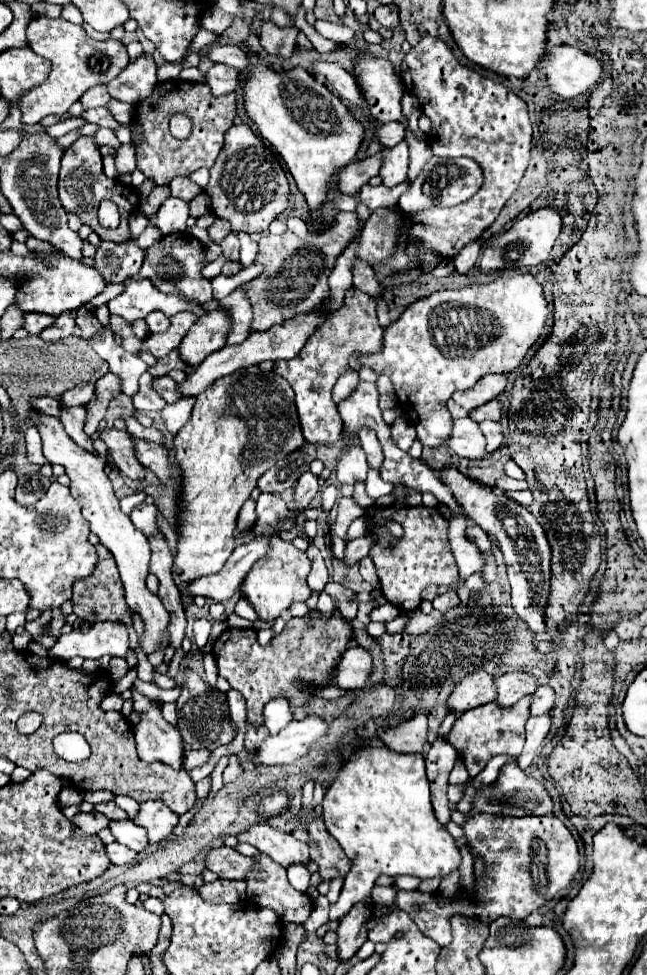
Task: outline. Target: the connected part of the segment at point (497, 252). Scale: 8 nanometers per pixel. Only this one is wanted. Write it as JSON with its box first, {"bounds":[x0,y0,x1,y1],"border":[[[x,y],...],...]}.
{"bounds":[479,205,563,273],"border":[[[547,205],[547,207],[541,207],[537,211],[531,211],[527,213],[525,217],[517,219],[507,231],[503,231],[499,237],[491,239],[481,257],[479,257],[479,267],[483,273],[489,273],[489,271],[495,271],[495,269],[507,269],[507,267],[521,267],[521,265],[539,265],[543,261],[549,259],[549,253],[551,253],[551,247],[555,243],[555,239],[559,237],[561,229],[563,229],[563,221],[561,221],[561,213],[557,207],[553,205]]]}

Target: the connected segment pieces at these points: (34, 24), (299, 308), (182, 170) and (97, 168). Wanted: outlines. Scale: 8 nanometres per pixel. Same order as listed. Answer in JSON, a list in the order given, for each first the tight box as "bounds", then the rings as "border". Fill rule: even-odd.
[{"bounds":[21,17,129,125],"border":[[[33,17],[27,27],[27,43],[29,47],[51,61],[51,73],[47,81],[23,95],[21,111],[23,121],[27,125],[35,125],[41,121],[41,117],[47,115],[65,115],[67,109],[79,101],[79,97],[101,83],[109,83],[113,77],[117,77],[129,63],[127,51],[121,41],[109,39],[109,41],[95,41],[91,39],[83,27],[73,25],[65,21],[63,17],[51,19],[51,17]]]},{"bounds":[243,211,361,331],"border":[[[353,211],[353,213],[339,213],[335,225],[329,231],[321,235],[309,235],[307,239],[299,239],[291,231],[285,231],[283,235],[261,237],[255,261],[265,265],[265,271],[257,279],[243,285],[253,307],[251,331],[265,331],[267,327],[281,323],[291,315],[317,309],[327,297],[327,277],[335,267],[335,259],[355,237],[355,233],[361,227],[359,223],[361,219]]]},{"bounds":[135,79,235,185],"border":[[[183,79],[157,83],[153,95],[135,105],[135,121],[141,125],[145,135],[145,141],[137,147],[137,167],[157,185],[169,185],[173,177],[189,175],[201,167],[211,169],[223,147],[223,137],[233,125],[235,105],[235,93],[213,97],[207,83],[193,83]],[[173,113],[187,113],[193,119],[193,131],[183,141],[169,133],[169,119]]]},{"bounds":[59,137,139,243],"border":[[[79,137],[63,153],[61,173],[59,173],[59,197],[61,197],[61,203],[63,203],[63,207],[69,213],[75,213],[85,225],[89,225],[103,241],[109,239],[109,241],[115,241],[115,243],[123,243],[123,241],[129,239],[127,219],[129,219],[129,213],[135,209],[135,205],[139,207],[137,193],[133,193],[135,203],[131,201],[131,193],[133,193],[131,187],[123,187],[119,181],[105,177],[99,145],[93,141],[93,137]],[[101,199],[111,199],[119,207],[119,211],[121,211],[121,223],[119,223],[117,229],[105,229],[105,227],[99,225],[99,221],[97,221],[97,207],[99,207]]]}]

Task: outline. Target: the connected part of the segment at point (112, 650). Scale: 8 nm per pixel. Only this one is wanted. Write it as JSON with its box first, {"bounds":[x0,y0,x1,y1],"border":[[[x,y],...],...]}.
{"bounds":[47,621,129,661],"border":[[[97,621],[87,633],[71,631],[61,635],[57,643],[47,649],[47,655],[69,661],[75,655],[83,659],[99,659],[103,655],[125,657],[129,651],[129,633],[125,623]]]}

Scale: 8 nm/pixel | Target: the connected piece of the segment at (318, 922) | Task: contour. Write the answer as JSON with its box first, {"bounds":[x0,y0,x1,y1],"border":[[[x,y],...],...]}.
{"bounds":[303,895,329,931],"border":[[[321,895],[321,897],[315,899],[315,907],[313,907],[311,919],[307,919],[307,923],[303,923],[303,925],[307,927],[307,931],[317,931],[327,921],[329,921],[329,901],[327,901],[327,897]]]}

